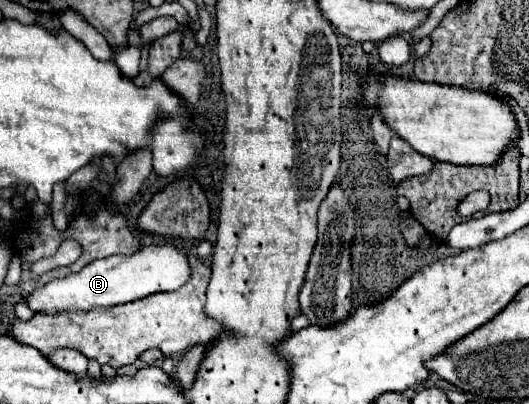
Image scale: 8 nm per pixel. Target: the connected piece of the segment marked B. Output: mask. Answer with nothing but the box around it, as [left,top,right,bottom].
[25,244,191,312]

